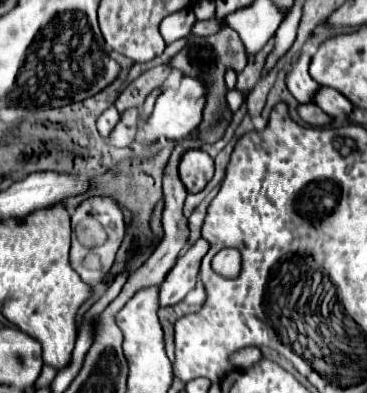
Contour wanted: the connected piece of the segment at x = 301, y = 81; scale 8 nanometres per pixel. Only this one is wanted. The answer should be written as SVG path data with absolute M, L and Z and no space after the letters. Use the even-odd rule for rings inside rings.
M301 54L293 66L293 70L287 74L287 88L295 96L297 102L309 104L315 100L315 94L319 92L319 84L309 76L309 54Z

